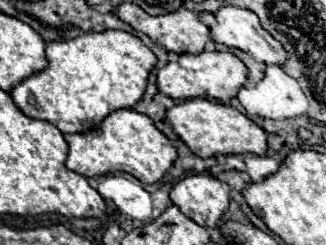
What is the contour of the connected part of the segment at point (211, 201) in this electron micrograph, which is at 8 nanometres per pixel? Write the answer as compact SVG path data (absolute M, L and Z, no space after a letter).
M190 174L170 190L170 200L196 224L214 228L228 210L230 186L208 174Z

